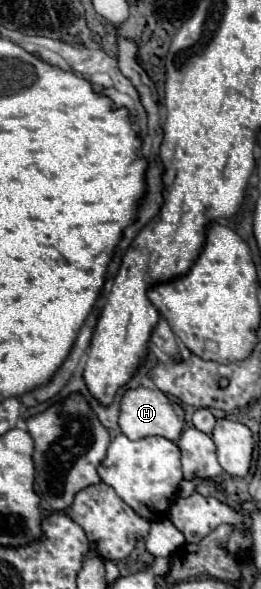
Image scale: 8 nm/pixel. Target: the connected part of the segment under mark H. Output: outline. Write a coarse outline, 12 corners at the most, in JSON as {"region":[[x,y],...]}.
{"region":[[129,389],[119,427],[129,439],[177,441],[183,407],[159,389]]}

